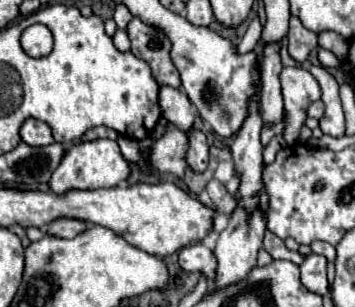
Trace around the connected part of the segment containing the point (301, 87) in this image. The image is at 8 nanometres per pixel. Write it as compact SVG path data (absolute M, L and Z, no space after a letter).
M283 68L281 90L285 100L285 130L283 138L287 146L301 142L301 128L305 126L307 108L321 98L317 80L305 68Z

